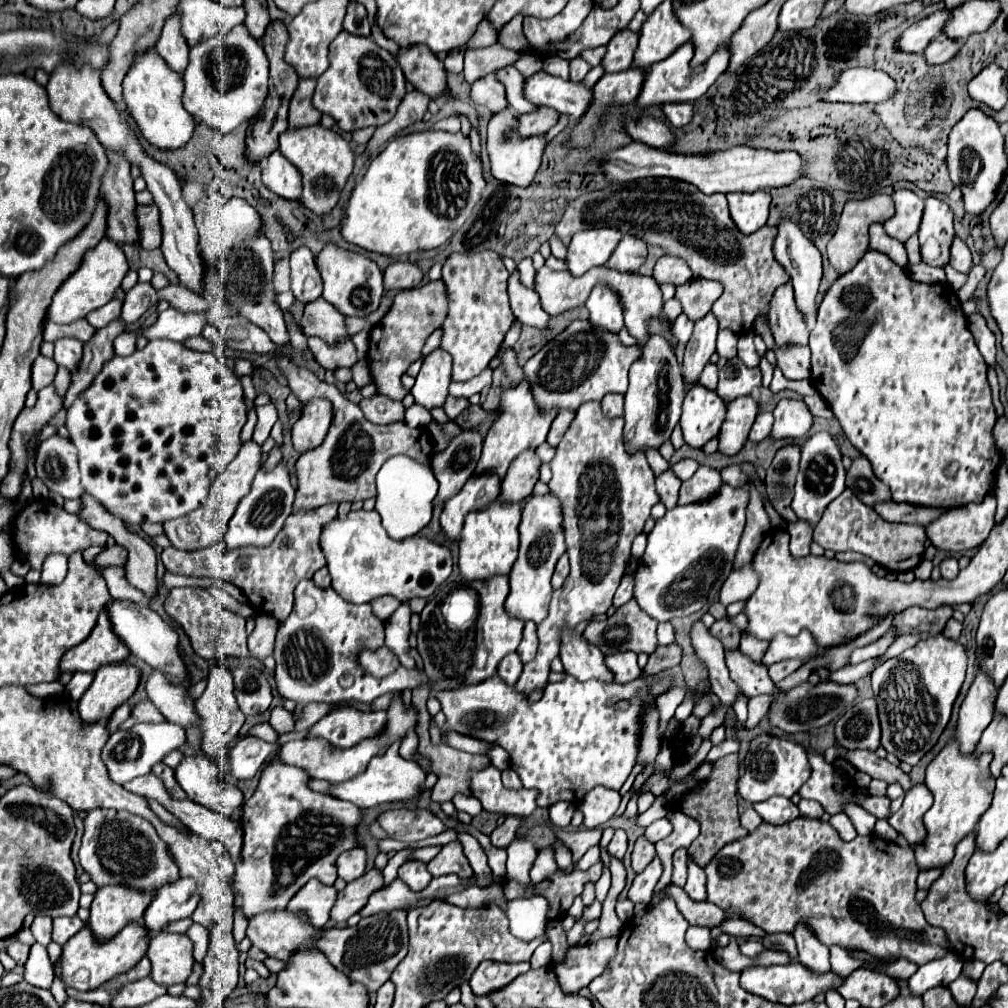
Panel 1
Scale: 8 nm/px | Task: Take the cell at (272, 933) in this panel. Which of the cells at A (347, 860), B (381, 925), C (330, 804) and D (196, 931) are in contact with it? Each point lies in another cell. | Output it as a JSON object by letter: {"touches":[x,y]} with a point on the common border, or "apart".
{"A":"apart","B":{"touches":[315,939]},"C":{"touches":[267,911]},"D":"apart"}

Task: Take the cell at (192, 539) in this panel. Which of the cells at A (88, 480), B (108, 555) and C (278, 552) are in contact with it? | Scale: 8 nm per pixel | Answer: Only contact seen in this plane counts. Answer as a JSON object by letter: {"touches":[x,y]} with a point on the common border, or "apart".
{"A":{"touches":[207,490]},"B":"apart","C":{"touches":[196,549]}}

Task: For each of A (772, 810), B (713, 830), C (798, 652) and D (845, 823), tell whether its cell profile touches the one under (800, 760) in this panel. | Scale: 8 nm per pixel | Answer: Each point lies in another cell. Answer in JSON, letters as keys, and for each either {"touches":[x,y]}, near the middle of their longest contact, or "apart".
{"A":{"touches":[772,796]},"B":{"touches":[737,785]},"C":"apart","D":"apart"}

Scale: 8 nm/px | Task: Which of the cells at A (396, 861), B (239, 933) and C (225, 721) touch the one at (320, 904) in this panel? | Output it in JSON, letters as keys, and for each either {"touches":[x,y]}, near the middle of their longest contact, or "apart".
{"A":"apart","B":"apart","C":"apart"}

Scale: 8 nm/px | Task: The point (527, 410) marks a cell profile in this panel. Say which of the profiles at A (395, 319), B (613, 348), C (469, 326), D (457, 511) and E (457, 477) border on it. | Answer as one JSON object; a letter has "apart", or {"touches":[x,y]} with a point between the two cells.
{"A":"apart","B":{"touches":[534,399]},"C":"apart","D":{"touches":[489,472]},"E":{"touches":[479,456]}}

